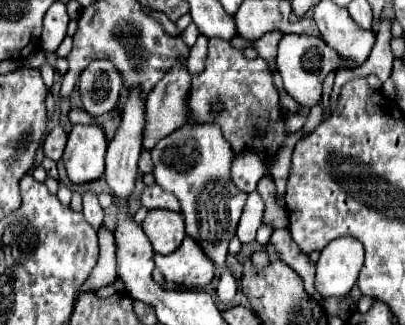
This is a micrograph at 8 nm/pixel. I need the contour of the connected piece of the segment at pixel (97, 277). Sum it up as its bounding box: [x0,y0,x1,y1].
[77,227,117,297]

